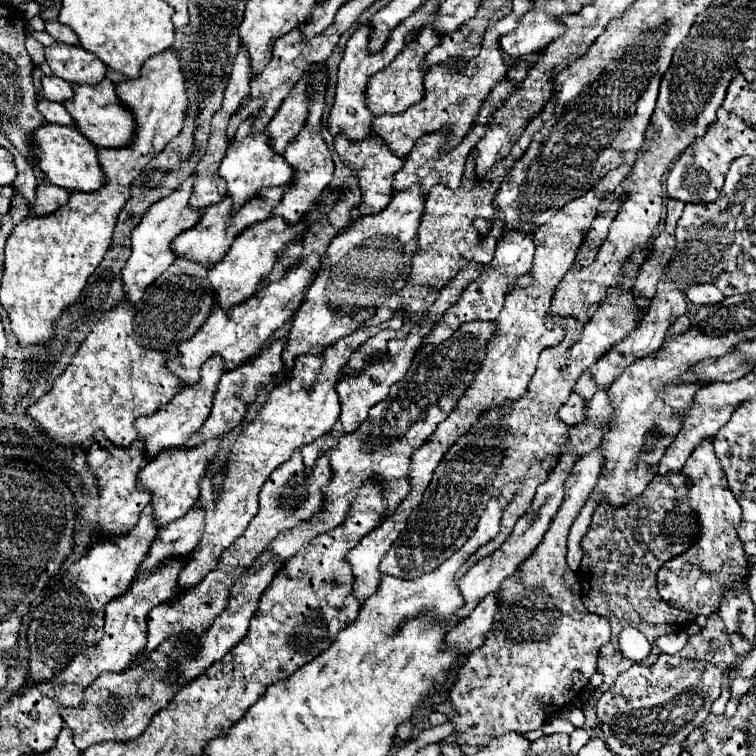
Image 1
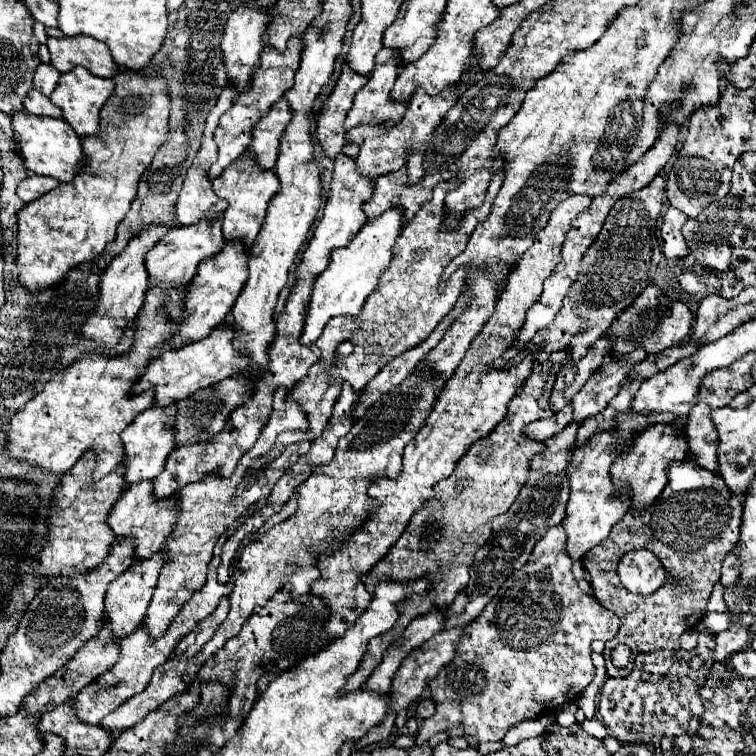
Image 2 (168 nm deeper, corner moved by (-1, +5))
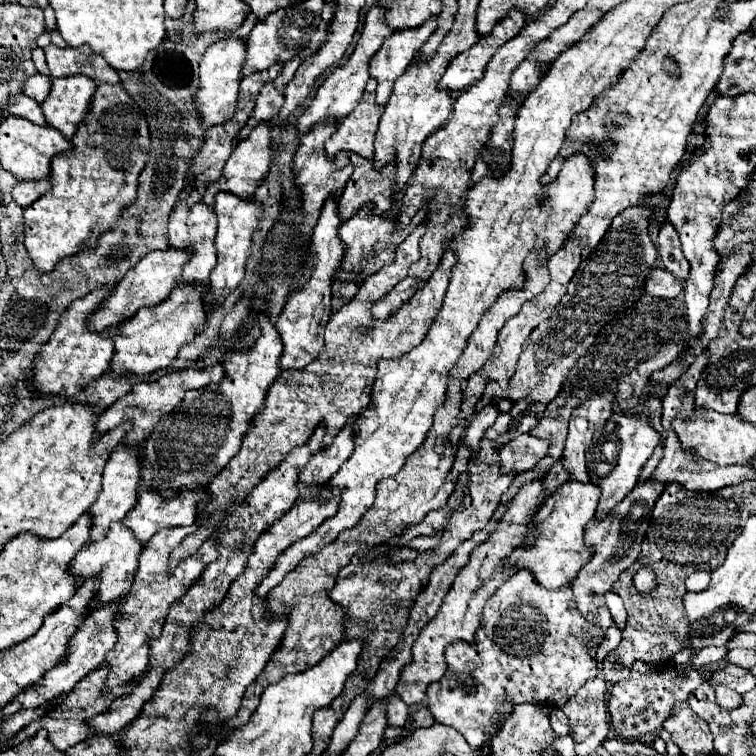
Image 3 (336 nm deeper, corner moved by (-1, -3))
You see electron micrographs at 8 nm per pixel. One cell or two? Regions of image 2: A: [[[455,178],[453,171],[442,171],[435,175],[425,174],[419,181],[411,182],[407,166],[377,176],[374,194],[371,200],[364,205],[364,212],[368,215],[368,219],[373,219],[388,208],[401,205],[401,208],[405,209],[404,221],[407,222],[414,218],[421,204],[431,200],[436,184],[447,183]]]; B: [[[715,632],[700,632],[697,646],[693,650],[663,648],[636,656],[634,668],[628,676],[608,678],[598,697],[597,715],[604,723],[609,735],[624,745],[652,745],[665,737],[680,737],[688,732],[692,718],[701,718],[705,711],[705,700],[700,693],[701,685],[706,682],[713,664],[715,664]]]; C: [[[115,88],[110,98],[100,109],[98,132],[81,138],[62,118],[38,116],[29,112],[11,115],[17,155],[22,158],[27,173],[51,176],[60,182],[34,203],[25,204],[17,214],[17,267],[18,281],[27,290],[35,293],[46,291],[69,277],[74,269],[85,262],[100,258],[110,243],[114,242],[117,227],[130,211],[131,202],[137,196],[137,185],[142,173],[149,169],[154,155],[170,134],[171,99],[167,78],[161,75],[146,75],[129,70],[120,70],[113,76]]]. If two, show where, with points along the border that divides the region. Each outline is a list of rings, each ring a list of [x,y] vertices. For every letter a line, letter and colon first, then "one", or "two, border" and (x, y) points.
A: one
B: one
C: two, border (81, 138), (85, 163), (72, 179), (61, 183)

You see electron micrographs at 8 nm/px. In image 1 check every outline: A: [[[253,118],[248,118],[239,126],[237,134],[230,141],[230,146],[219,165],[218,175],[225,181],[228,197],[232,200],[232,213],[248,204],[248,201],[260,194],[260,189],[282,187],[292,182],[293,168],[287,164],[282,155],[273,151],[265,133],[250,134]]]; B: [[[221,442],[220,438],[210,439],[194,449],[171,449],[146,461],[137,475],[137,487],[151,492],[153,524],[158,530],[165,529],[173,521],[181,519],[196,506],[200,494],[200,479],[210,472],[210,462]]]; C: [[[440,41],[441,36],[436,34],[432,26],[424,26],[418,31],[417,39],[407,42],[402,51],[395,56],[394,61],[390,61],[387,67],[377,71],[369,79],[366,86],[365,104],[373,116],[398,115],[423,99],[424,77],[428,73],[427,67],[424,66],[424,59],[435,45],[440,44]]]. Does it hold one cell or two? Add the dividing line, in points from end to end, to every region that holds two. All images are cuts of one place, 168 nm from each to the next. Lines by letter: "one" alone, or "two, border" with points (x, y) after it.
A: one
B: one
C: one

